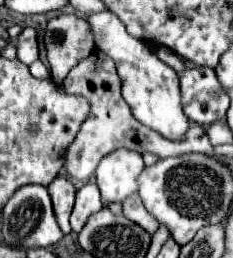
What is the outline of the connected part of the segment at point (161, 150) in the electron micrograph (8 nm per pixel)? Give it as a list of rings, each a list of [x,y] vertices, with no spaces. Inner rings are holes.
[[[95,50],[93,54],[89,54],[87,58],[83,58],[83,62],[79,62],[69,74],[67,78],[61,82],[63,90],[67,90],[67,94],[81,94],[89,100],[89,116],[83,122],[75,142],[67,148],[65,152],[65,172],[69,176],[69,180],[73,182],[87,182],[93,174],[97,164],[101,162],[101,158],[105,154],[109,154],[115,148],[131,148],[137,152],[153,152],[159,158],[167,158],[167,156],[179,156],[179,154],[187,154],[187,152],[197,152],[197,154],[205,154],[211,158],[217,158],[203,126],[199,124],[191,124],[187,138],[183,142],[171,142],[167,138],[163,138],[161,134],[157,134],[155,130],[143,126],[129,110],[127,102],[123,102],[121,96],[121,78],[117,74],[115,62],[111,58],[107,58],[107,54]]]

